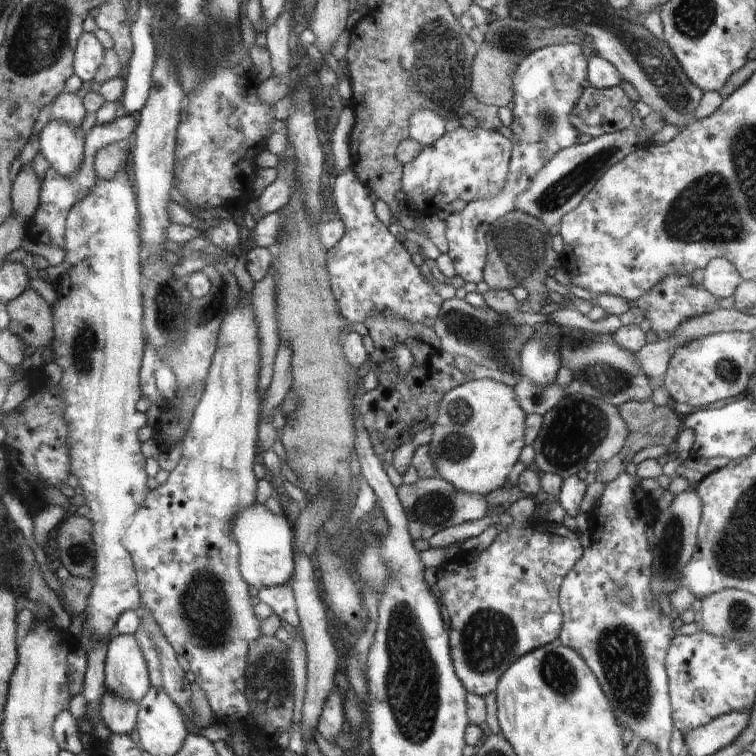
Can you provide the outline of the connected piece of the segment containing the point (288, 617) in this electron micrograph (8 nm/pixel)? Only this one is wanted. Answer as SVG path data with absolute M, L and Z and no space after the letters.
M289 585L271 586L255 591L260 602L272 608L285 627L295 631L299 627L299 616L293 590Z

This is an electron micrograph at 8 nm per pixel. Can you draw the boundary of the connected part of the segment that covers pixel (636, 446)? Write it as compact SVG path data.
M652 399L648 400L648 402L632 401L621 404L619 410L623 418L627 420L631 434L627 438L622 452L616 454L610 461L601 464L598 472L592 476L591 480L604 482L604 484L614 481L620 472L624 472L626 466L632 462L636 452L651 446L665 446L666 448L676 449L677 442L680 442L680 434L684 434L686 415L672 410L672 407L668 404L656 406Z

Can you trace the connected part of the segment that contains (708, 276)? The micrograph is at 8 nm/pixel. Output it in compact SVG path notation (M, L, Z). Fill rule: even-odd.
M716 257L704 267L702 285L716 298L728 298L736 292L743 280L739 270L727 258Z

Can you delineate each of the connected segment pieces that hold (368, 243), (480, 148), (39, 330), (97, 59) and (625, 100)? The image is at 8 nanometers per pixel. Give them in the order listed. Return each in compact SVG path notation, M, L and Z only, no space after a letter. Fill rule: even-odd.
M352 166L346 168L342 174L337 174L332 188L334 204L344 223L344 234L338 244L328 250L327 268L342 316L355 324L364 324L368 318L384 314L414 324L434 326L444 302L410 262L410 254L396 244L386 226L374 218L372 202L356 173Z
M477 125L467 130L461 126L444 134L434 146L426 146L413 161L404 165L402 182L407 210L421 219L428 215L428 210L436 215L436 205L496 198L509 180L511 150L511 139L496 129L485 130Z
M31 286L29 289L14 302L7 304L7 310L11 317L12 330L24 338L24 342L28 346L42 348L42 346L50 346L54 342L55 330L55 314L54 308L42 298Z
M86 32L80 37L75 60L76 75L84 82L94 81L100 68L107 61L108 49L98 40L95 32Z
M590 84L572 114L580 134L596 138L632 126L632 101L620 86L600 89Z

